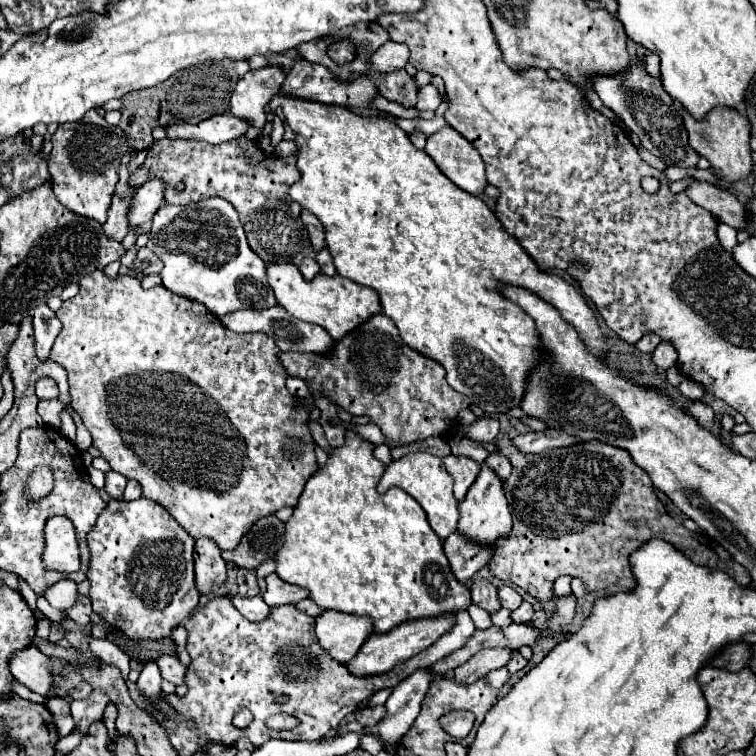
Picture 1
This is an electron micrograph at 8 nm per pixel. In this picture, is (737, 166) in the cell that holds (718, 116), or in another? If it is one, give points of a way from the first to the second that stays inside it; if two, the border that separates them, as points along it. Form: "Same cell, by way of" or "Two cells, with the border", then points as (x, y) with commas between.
Same cell, by way of (723, 142)

